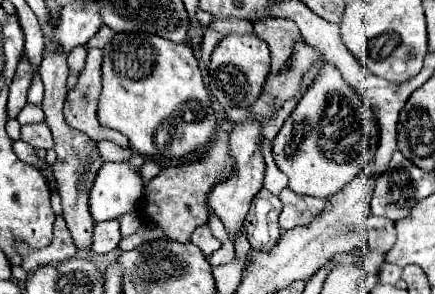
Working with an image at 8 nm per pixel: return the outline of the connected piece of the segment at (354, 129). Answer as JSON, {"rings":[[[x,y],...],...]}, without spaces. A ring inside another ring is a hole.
{"rings":[[[326,62],[272,142],[276,166],[290,178],[288,188],[296,194],[330,198],[370,164],[380,130],[376,112],[364,104],[364,98],[342,78],[340,70]]]}

